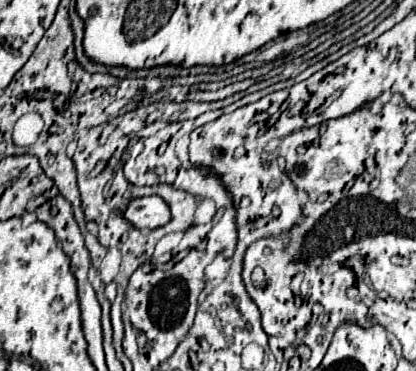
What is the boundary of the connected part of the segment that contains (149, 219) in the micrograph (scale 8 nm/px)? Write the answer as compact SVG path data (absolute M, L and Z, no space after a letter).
M144 196L132 200L124 216L136 228L160 228L170 222L170 206L160 196Z

